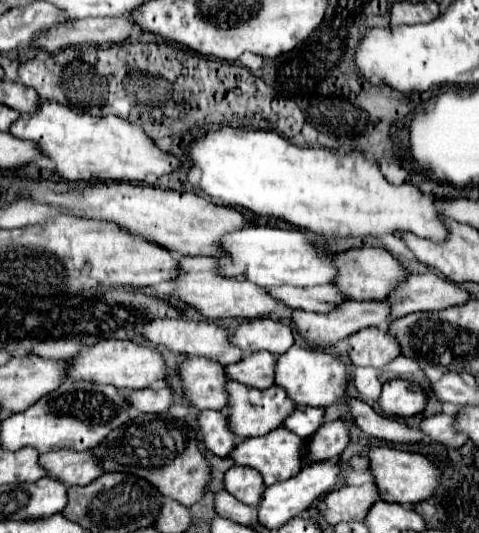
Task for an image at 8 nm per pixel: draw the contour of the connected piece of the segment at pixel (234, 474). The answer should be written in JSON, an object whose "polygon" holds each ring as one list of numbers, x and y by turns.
{"polygon":[[233,466,225,474,225,490,229,494,233,494,237,500,241,500,249,506,257,506,263,490,265,490,263,476,255,468]]}

